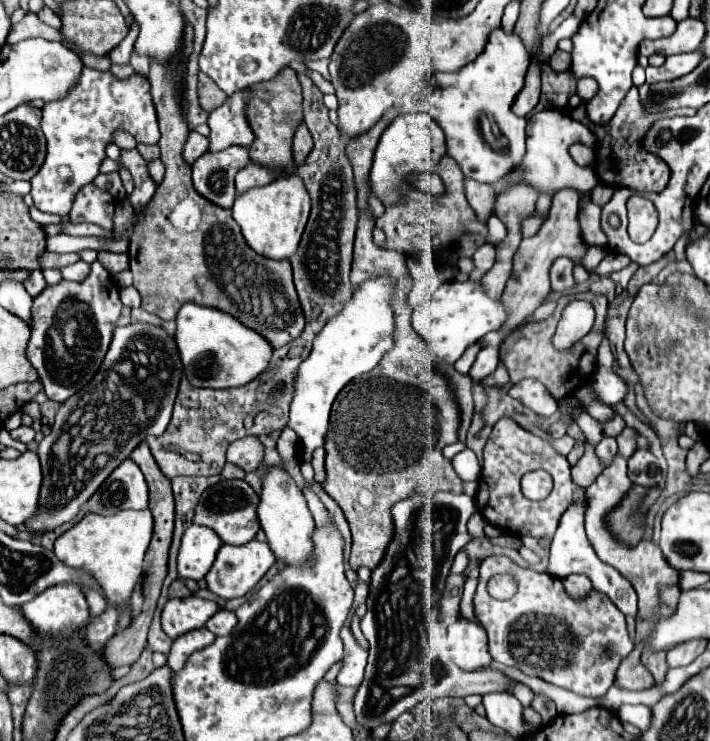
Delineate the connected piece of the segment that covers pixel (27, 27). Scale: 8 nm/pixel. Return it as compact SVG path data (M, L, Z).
M26 13L26 17L12 27L6 43L18 43L26 37L44 37L44 39L50 39L50 41L62 41L64 39L58 29L52 29L50 25L42 23L38 19L38 15L34 15L34 13Z

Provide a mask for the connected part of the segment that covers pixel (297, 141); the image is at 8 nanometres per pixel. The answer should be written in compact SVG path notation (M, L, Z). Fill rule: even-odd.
M302 123L294 135L294 165L298 167L300 163L304 163L304 159L308 157L310 149L312 149L312 137L310 137L310 131L308 127Z

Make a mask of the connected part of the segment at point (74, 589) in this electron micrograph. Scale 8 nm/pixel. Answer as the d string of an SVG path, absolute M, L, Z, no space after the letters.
M60 583L60 585L48 587L40 595L36 595L32 601L24 603L22 613L32 623L32 627L40 635L40 639L48 639L48 637L54 637L54 635L70 637L72 631L82 629L88 623L88 615L90 615L86 597L84 597L82 589L74 583Z

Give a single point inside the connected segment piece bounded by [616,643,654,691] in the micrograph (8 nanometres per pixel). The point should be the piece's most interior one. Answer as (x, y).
(631, 674)

